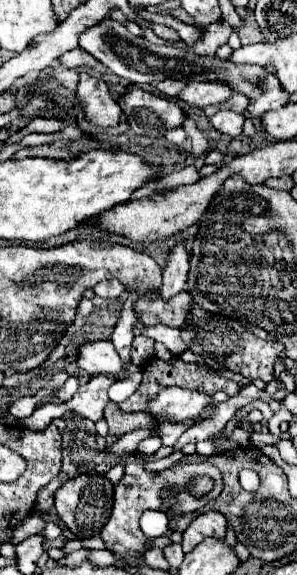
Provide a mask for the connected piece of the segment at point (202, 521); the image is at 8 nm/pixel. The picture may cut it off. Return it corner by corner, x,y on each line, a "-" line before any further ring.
209,511
209,513
199,513
191,525
183,531
183,551
189,553
193,551
193,547
205,539
205,537
225,537
225,527
227,527
227,519
219,513
219,511

